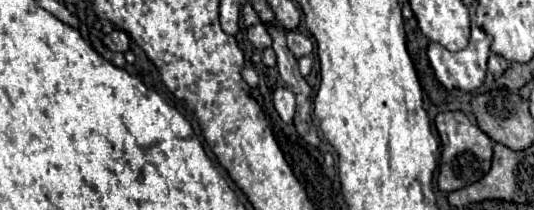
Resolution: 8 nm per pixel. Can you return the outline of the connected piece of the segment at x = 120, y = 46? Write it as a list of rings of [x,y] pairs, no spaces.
[[[114,30],[114,32],[112,32],[111,34],[104,35],[101,41],[107,48],[112,50],[113,52],[125,53],[130,49],[130,38],[124,31],[118,31],[121,30]]]

